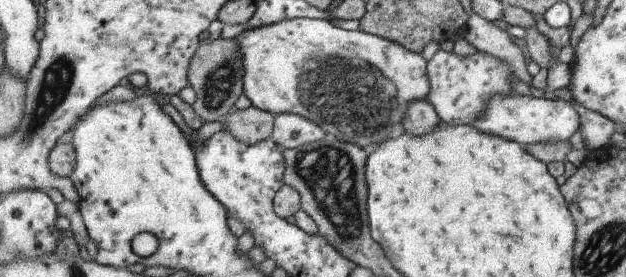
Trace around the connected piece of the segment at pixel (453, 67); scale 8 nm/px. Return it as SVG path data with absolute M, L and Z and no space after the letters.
M440 49L429 65L432 80L430 102L435 105L443 122L453 126L471 126L484 111L484 102L495 93L515 93L509 86L512 70L490 54L479 51L477 54L462 58L454 51Z

